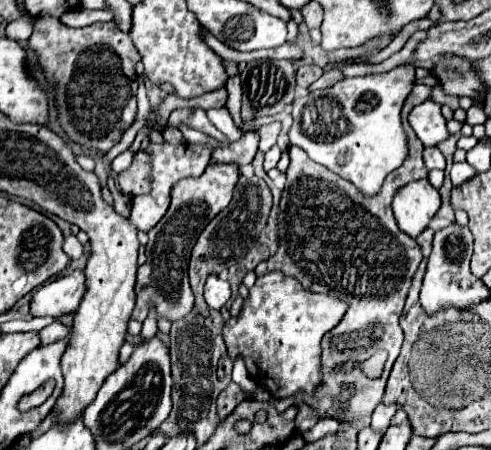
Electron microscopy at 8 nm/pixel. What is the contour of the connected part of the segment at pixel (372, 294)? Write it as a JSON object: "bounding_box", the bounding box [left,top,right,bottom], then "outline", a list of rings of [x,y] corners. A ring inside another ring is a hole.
{"bounding_box":[255,84,431,424],"outline":[[[417,84],[409,94],[403,106],[403,126],[409,136],[411,156],[407,156],[407,162],[403,162],[403,166],[399,166],[385,178],[381,192],[373,198],[365,198],[355,186],[351,186],[351,182],[329,172],[325,166],[311,162],[307,158],[307,152],[291,146],[291,164],[287,168],[287,184],[281,196],[281,212],[277,220],[281,246],[275,256],[255,268],[257,276],[265,276],[267,272],[281,272],[299,280],[305,290],[349,300],[345,316],[333,330],[325,334],[321,342],[321,384],[319,390],[315,390],[315,396],[329,394],[335,400],[343,390],[351,390],[349,400],[341,408],[341,422],[345,424],[353,424],[357,418],[373,414],[375,406],[383,398],[389,370],[403,344],[399,316],[403,312],[413,274],[417,272],[423,254],[419,244],[409,234],[399,230],[391,212],[391,198],[399,186],[411,180],[427,178],[427,168],[423,164],[423,142],[409,126],[407,116],[413,106],[429,98],[431,86],[425,84]],[[369,328],[377,330],[377,336],[367,334]],[[377,350],[389,352],[385,370],[379,378],[367,378],[359,364],[373,356],[373,352]],[[341,362],[353,362],[355,368],[345,374],[335,374],[333,366]]]}

